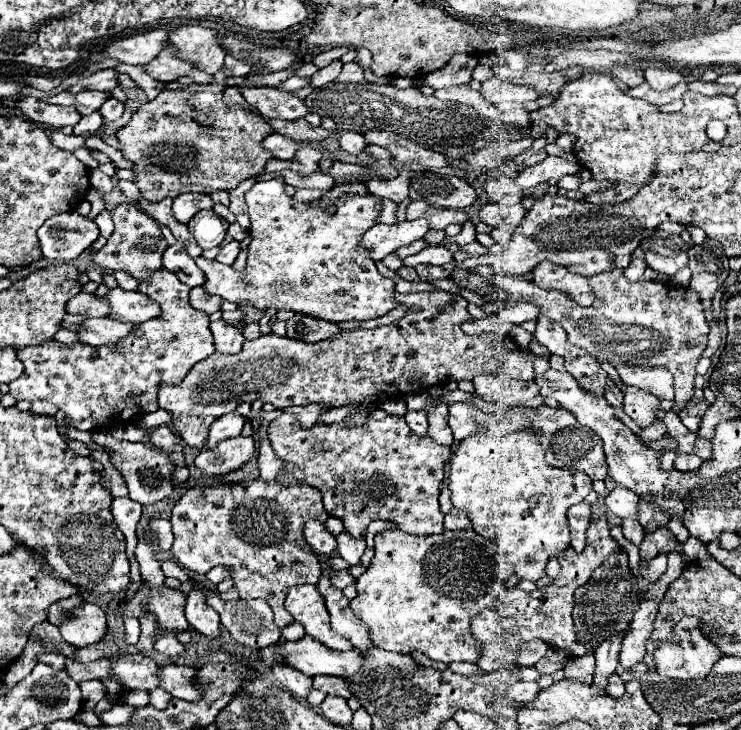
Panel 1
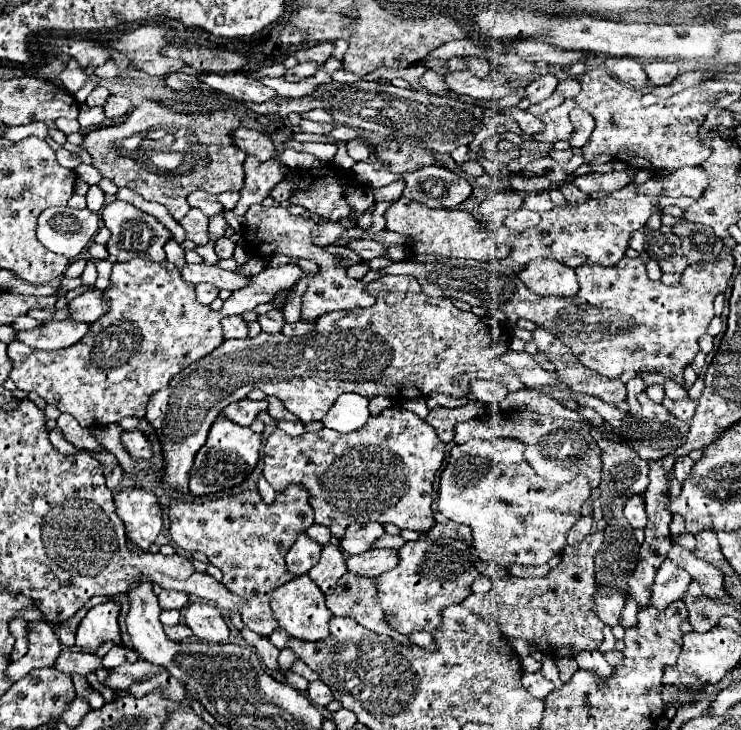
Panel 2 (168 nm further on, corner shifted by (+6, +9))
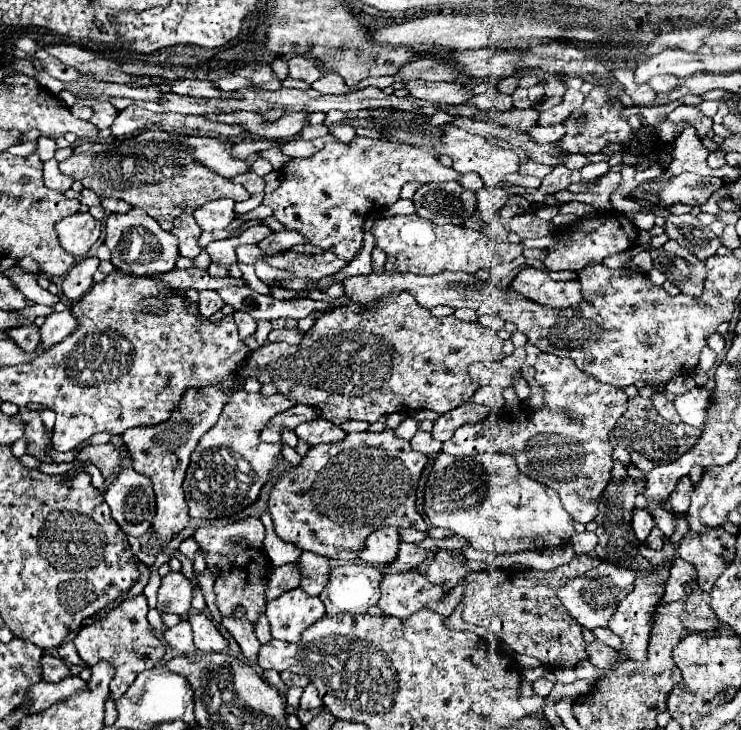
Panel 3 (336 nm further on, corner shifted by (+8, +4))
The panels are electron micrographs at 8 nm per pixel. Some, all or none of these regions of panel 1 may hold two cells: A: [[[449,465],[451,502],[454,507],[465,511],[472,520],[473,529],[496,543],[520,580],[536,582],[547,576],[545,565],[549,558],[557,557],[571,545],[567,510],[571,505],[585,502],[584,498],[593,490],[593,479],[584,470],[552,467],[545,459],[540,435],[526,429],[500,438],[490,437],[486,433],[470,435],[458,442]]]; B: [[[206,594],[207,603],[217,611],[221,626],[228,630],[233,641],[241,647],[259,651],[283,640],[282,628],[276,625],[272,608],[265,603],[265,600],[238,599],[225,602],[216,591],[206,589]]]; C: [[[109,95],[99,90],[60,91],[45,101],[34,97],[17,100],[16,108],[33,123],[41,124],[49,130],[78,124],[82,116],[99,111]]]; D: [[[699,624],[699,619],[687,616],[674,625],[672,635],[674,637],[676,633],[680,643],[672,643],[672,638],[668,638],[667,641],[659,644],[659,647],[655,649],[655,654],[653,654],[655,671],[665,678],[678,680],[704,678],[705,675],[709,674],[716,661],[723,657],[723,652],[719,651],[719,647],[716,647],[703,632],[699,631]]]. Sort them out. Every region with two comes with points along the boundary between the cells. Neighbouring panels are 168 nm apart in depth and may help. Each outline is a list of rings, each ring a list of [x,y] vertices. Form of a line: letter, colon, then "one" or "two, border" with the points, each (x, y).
A: one
B: one
C: two, border (46, 102), (72, 105), (83, 115)
D: one

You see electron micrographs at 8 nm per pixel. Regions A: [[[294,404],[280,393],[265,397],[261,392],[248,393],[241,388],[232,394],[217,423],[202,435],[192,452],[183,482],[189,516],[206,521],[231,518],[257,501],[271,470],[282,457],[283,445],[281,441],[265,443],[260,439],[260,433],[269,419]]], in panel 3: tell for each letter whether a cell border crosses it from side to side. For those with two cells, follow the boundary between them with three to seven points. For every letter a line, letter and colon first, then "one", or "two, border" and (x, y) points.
A: one

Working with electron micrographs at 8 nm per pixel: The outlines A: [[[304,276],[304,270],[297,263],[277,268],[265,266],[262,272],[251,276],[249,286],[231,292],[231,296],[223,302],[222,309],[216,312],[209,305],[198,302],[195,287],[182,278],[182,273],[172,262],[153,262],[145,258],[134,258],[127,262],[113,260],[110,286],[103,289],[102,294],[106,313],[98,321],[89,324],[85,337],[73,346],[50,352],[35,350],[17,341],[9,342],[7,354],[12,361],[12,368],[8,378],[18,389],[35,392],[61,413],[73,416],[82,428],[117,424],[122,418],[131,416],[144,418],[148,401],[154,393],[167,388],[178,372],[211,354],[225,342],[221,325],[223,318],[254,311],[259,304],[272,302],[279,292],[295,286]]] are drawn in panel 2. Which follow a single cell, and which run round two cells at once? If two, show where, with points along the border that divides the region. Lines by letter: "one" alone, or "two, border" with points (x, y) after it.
A: one

